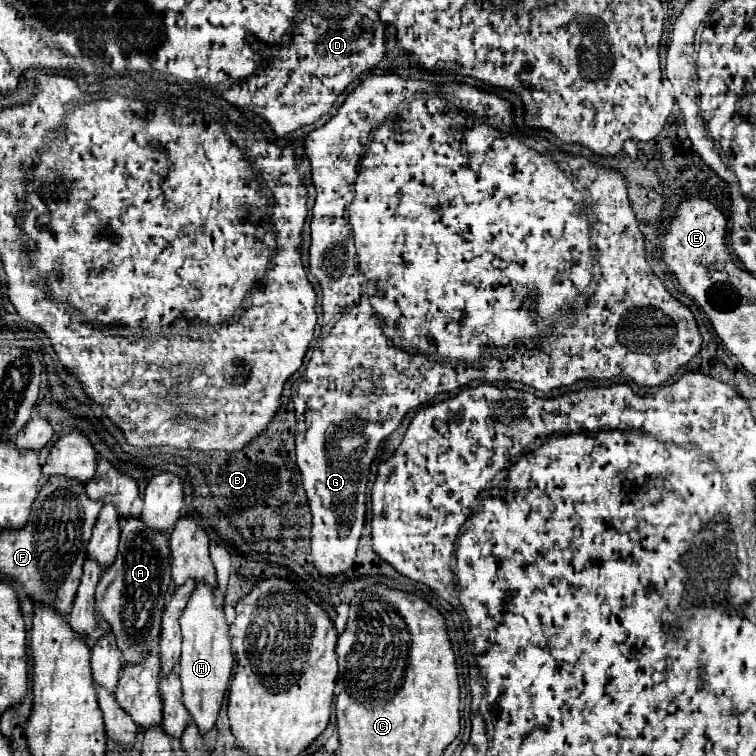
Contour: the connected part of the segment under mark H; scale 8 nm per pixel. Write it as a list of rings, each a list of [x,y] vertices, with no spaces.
[[[204,583],[196,585],[190,601],[180,617],[182,625],[182,655],[180,655],[180,681],[182,681],[182,701],[194,719],[200,733],[208,733],[218,719],[224,695],[228,691],[234,655],[228,637],[228,623],[224,619],[224,609],[216,605],[216,595]]]

